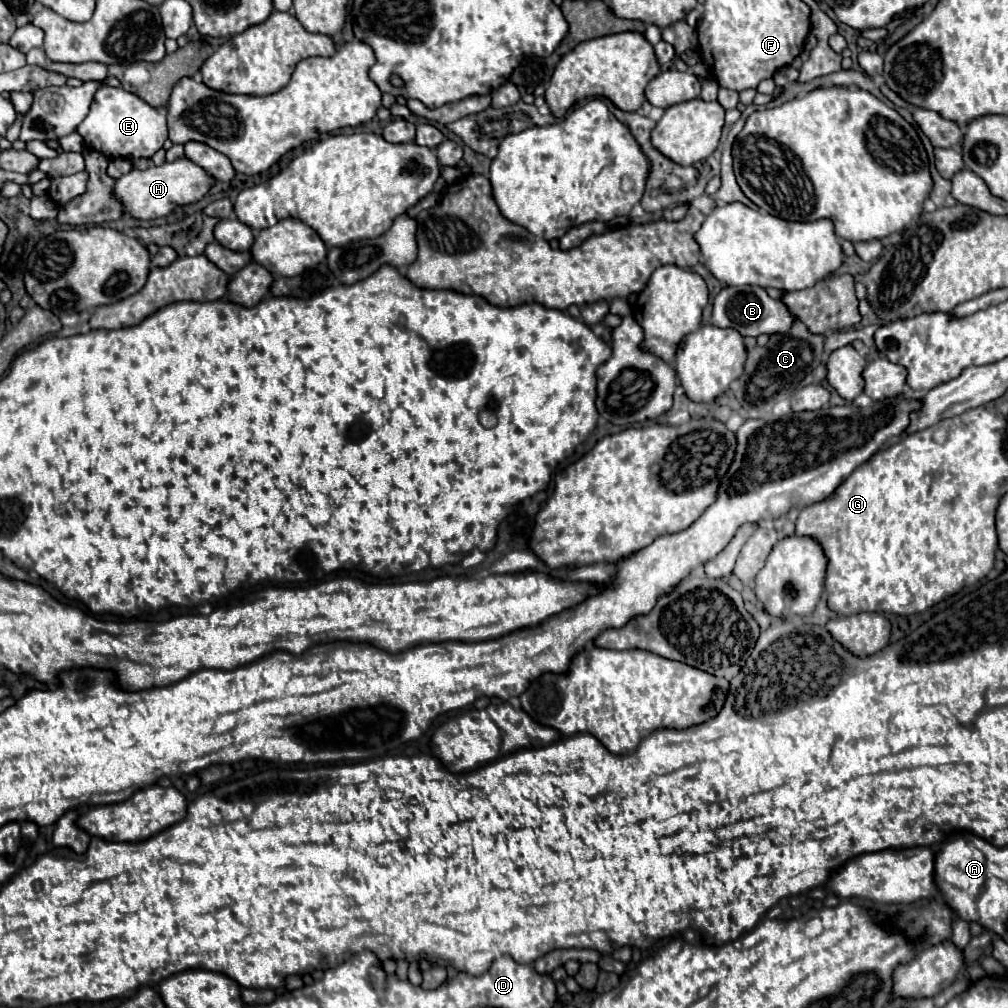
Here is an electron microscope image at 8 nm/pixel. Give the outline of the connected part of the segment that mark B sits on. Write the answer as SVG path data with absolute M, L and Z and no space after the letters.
M743 285L743 287L725 287L713 301L713 325L717 327L733 327L737 329L743 337L757 337L761 333L773 335L773 333L787 333L795 317L789 313L789 309L777 301L771 299L765 289L753 287L753 285Z

